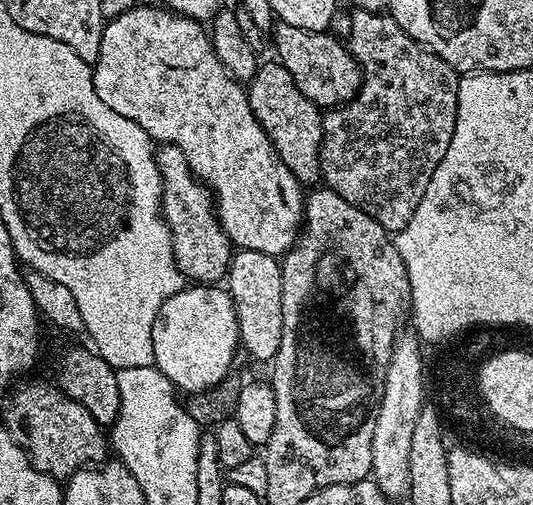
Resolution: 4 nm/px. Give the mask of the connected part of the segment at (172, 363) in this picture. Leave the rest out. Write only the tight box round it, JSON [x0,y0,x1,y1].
[152,285,240,392]

